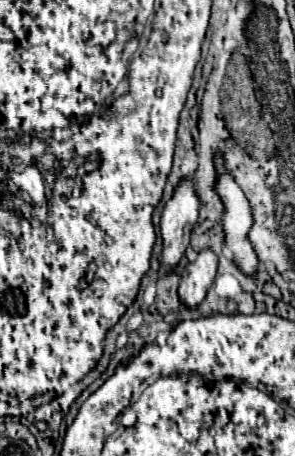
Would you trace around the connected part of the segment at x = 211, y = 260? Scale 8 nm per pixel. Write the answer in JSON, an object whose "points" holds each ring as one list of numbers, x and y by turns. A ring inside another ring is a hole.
{"points":[[212,251,198,253,196,261,186,265,178,287,178,297,184,307,196,309,204,301,206,291,214,283,216,265,218,265,218,257]]}

